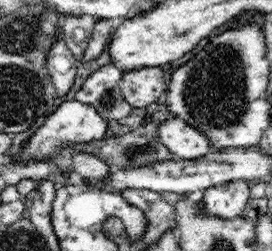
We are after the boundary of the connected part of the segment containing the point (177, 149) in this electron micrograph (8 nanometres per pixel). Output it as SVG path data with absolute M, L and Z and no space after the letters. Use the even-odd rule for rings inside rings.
M171 118L158 126L159 140L177 159L197 160L212 149L212 142L202 130L194 129L189 122Z

